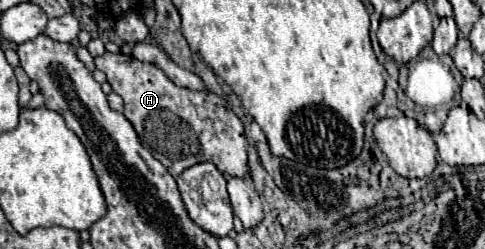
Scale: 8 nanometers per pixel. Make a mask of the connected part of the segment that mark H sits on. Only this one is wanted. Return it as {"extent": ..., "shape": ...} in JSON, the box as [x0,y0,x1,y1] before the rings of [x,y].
{"extent":[94,54,246,176],"shape":[[[102,54],[94,58],[96,68],[102,70],[116,94],[124,100],[124,116],[132,122],[142,146],[160,160],[172,176],[182,174],[196,162],[218,156],[228,176],[246,176],[246,136],[240,118],[232,112],[228,102],[208,90],[188,90],[176,86],[160,68],[144,64],[128,54]]]}

